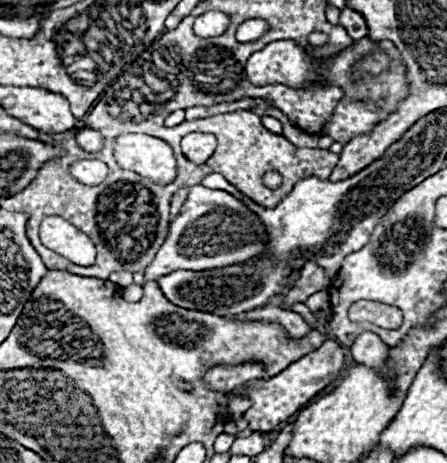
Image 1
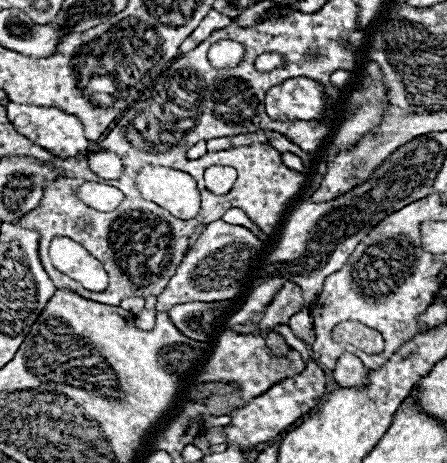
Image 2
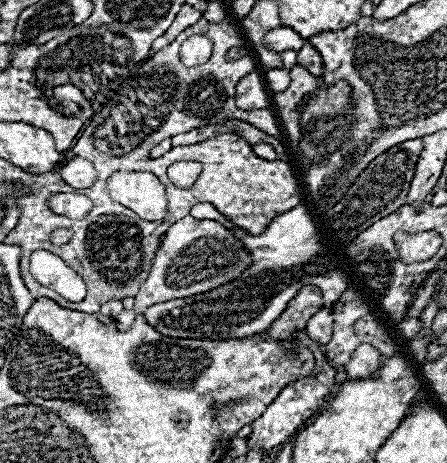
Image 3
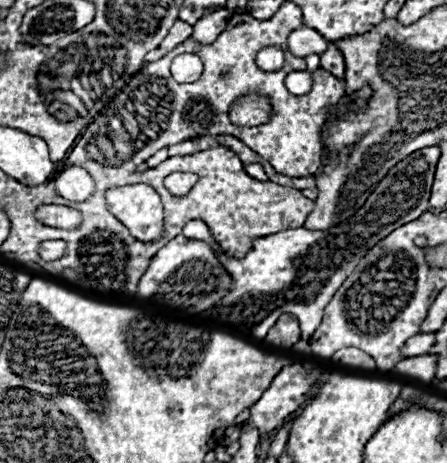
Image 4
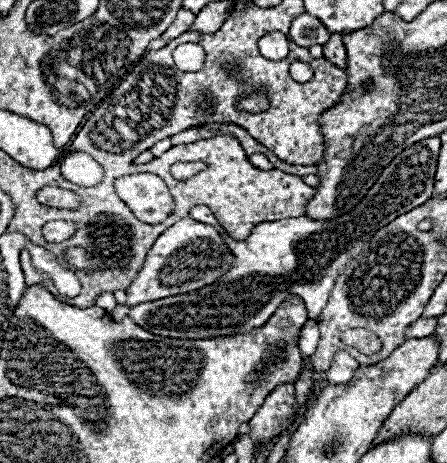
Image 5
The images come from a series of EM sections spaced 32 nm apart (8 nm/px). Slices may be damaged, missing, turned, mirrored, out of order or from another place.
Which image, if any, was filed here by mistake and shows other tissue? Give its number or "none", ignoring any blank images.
none

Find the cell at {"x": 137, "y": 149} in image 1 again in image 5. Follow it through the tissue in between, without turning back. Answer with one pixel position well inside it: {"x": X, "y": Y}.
{"x": 148, "y": 197}

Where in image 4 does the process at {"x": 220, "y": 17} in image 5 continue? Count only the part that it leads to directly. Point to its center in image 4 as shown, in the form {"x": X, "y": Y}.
{"x": 206, "y": 31}

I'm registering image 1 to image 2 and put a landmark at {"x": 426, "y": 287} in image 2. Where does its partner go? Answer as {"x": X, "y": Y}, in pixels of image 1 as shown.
{"x": 442, "y": 261}

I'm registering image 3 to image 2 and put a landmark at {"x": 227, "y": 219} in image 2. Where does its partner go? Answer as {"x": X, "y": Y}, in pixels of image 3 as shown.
{"x": 195, "y": 214}

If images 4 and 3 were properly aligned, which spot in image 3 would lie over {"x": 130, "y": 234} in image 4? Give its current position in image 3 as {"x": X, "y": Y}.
{"x": 138, "y": 217}

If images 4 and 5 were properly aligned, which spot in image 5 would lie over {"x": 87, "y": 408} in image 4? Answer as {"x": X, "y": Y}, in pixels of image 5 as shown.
{"x": 84, "y": 416}

